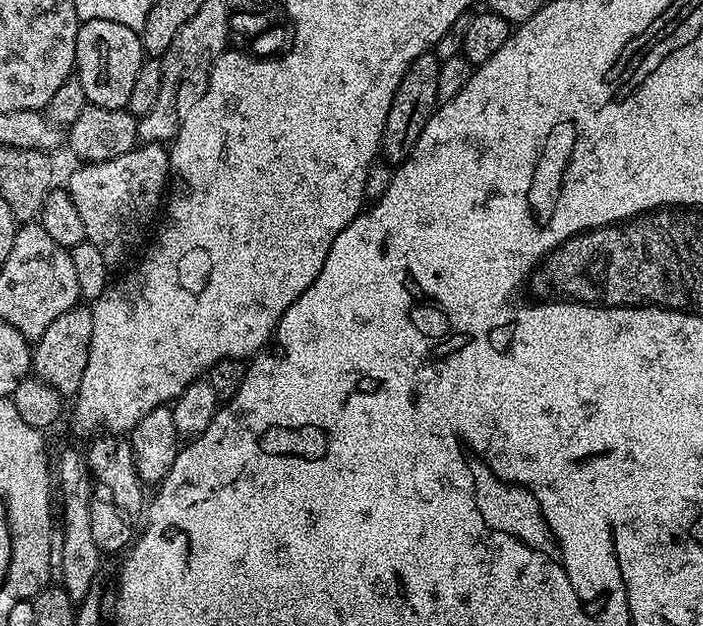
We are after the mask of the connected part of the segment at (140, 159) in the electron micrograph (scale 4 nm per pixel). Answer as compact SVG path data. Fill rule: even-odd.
M144 142L118 158L110 158L106 162L94 162L93 164L84 162L76 167L80 168L73 170L72 177L69 178L68 185L66 185L68 197L72 199L78 215L82 218L82 226L86 226L87 243L98 246L102 258L106 258L108 265L116 266L123 260L130 259L135 254L136 247L140 243L142 243L141 245L145 243L144 235L147 234L148 227L150 227L150 232L157 219L155 208L159 204L161 207L166 196L166 189L170 184L169 149L164 144Z

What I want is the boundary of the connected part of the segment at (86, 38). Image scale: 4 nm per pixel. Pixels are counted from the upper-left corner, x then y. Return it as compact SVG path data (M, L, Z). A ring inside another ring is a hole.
M85 20L78 30L76 43L75 79L82 82L82 90L86 90L89 104L99 108L127 109L130 102L130 90L134 90L134 82L138 79L138 70L142 70L146 53L141 33L130 26L122 26L122 22L106 22L105 20Z

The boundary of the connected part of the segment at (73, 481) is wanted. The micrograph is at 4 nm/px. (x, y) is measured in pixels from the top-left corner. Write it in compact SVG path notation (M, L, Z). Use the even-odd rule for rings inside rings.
M68 448L60 456L60 461L54 464L54 484L58 489L58 508L64 511L64 541L58 544L58 580L68 592L68 597L74 602L87 598L93 591L96 575L100 572L100 547L94 542L94 533L90 527L90 498L92 497L92 473L88 470L88 462L83 451L75 452Z

